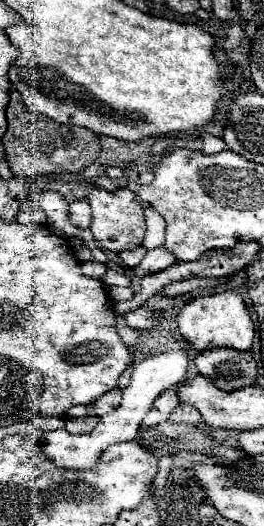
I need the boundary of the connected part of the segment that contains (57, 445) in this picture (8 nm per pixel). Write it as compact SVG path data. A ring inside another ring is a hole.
M179 348L179 350L171 350L159 356L149 356L141 362L137 362L133 366L133 376L131 382L127 386L127 390L123 392L121 404L109 412L107 416L103 416L97 424L97 428L91 434L85 436L75 436L69 434L67 430L53 430L53 432L45 432L41 436L41 448L43 454L61 470L95 470L99 464L101 454L105 452L107 446L115 444L115 442L129 442L137 436L137 430L145 418L145 414L151 410L153 400L165 392L167 388L171 388L177 382L185 380L187 374L187 366L189 366L189 356L187 356L187 348Z

